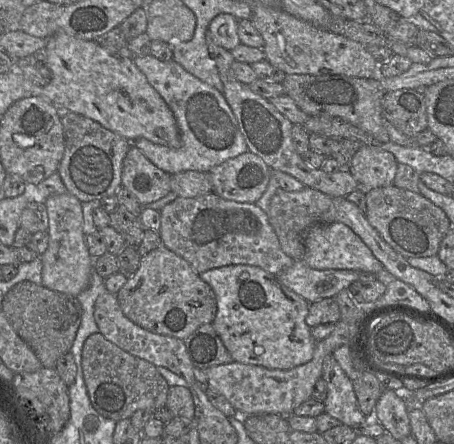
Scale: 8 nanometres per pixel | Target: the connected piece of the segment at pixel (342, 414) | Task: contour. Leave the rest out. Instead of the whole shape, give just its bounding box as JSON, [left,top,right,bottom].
[321,355,367,428]

